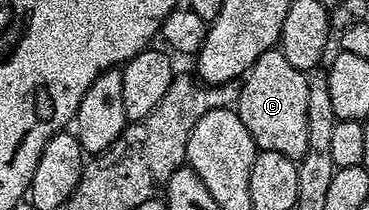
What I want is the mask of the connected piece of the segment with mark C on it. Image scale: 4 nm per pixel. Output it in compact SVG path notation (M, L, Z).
M280 49L263 53L263 57L257 59L240 84L235 110L260 150L283 153L294 161L307 153L308 88L306 72L295 69Z

